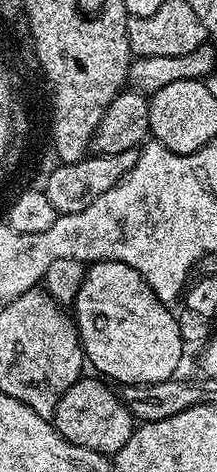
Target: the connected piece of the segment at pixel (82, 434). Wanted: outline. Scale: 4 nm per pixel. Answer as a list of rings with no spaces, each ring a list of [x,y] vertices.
[[[82,376],[81,380],[67,387],[55,407],[51,420],[63,435],[63,439],[96,453],[112,455],[121,450],[127,439],[131,439],[135,418],[129,408],[121,402],[120,392],[112,384],[106,383],[100,376],[92,376]]]

